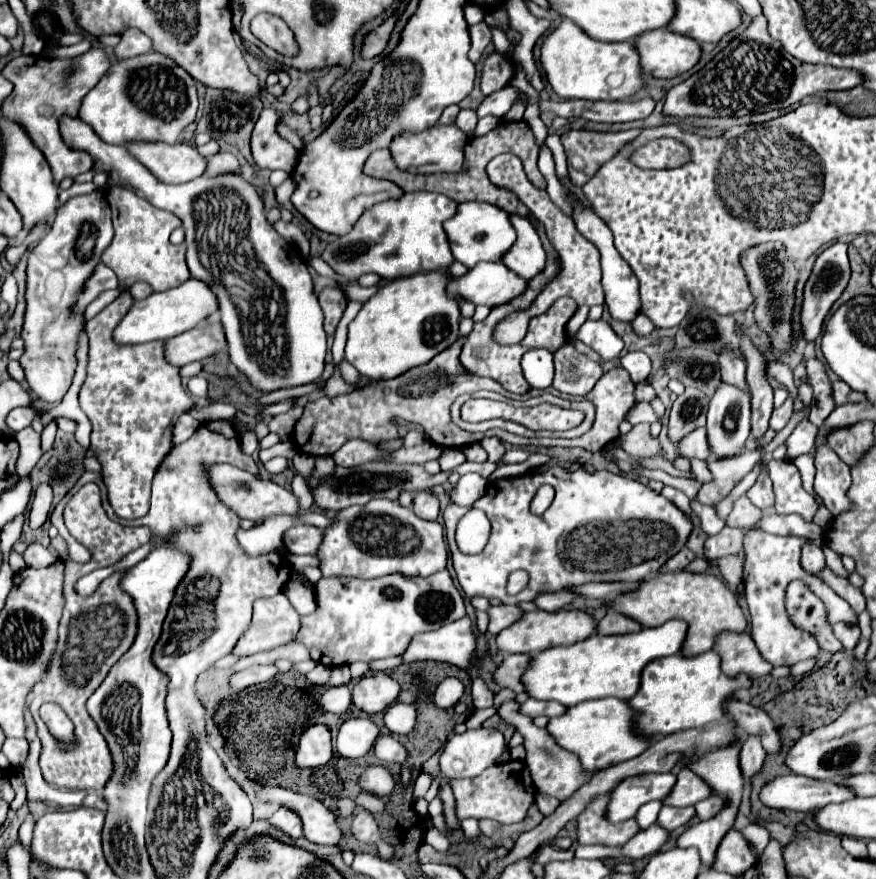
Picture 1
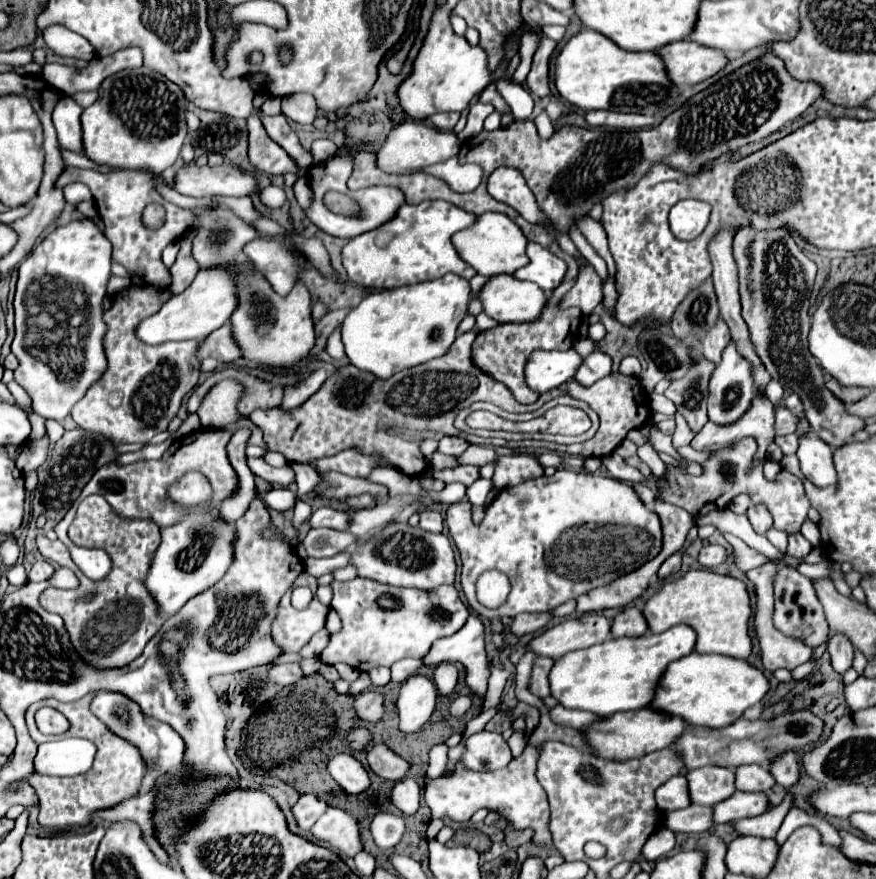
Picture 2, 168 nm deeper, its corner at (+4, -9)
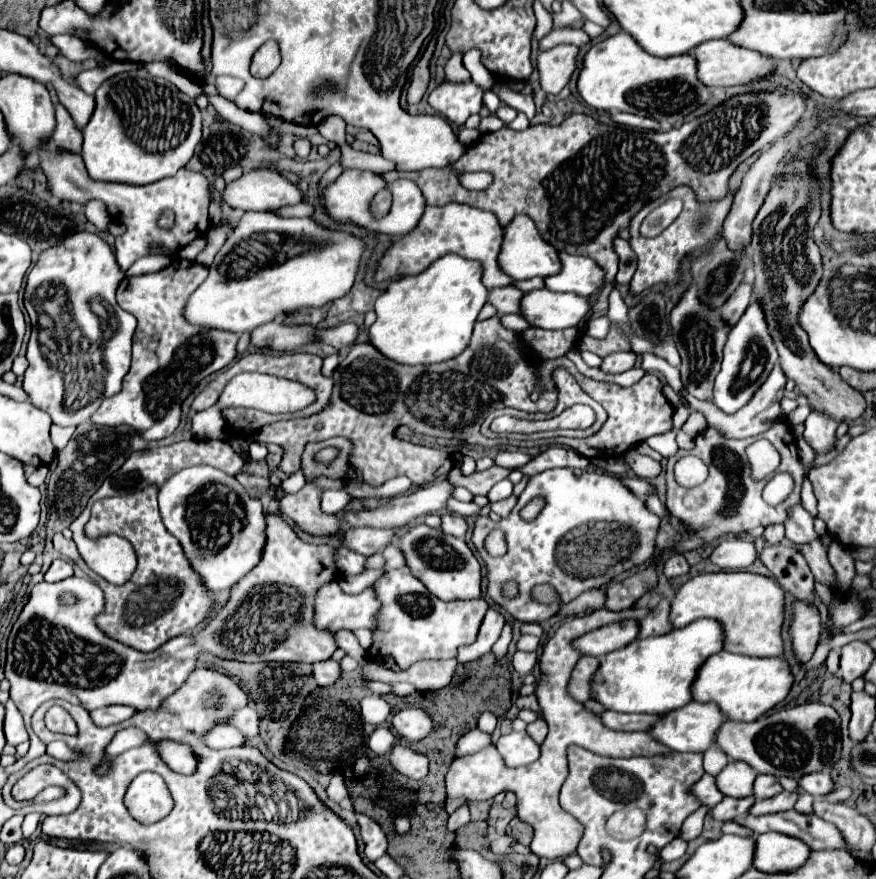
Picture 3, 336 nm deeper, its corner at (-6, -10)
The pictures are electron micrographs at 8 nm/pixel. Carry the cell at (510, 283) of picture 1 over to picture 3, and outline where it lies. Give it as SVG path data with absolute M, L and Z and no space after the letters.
M533 290L521 300L521 314L537 328L565 330L579 326L591 316L591 302L585 296Z

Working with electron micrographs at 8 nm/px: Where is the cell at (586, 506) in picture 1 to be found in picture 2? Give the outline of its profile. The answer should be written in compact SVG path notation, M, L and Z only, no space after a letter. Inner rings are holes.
M557 469L551 477L543 475L543 477L525 481L517 487L501 489L499 495L487 505L485 517L481 519L481 523L473 521L469 501L463 499L459 503L453 503L447 509L445 525L461 557L461 589L471 609L479 613L479 617L487 617L487 619L515 617L517 613L523 613L523 611L527 613L549 611L569 599L575 599L587 593L589 589L607 585L619 579L621 575L637 571L639 567L643 567L643 563L649 563L651 559L655 559L655 555L659 555L659 549L663 549L661 519L655 515L655 511L643 505L643 501L637 497L631 485L617 481L613 477L601 477L601 475L591 475L583 471L571 471L571 469ZM489 569L503 571L511 583L511 592L507 601L497 609L485 609L477 601L476 581L483 571L489 571Z

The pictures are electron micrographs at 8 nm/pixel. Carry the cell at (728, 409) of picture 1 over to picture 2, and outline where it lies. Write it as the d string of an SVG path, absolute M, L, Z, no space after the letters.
M729 343L729 347L723 351L721 363L715 367L709 381L709 421L721 425L735 423L735 419L739 419L739 415L747 411L753 397L755 397L755 389L751 379L751 365L735 351L735 345Z

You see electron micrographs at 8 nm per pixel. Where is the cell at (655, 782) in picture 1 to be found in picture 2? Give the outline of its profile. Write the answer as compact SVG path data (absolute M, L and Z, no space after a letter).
M683 775L671 777L667 783L663 783L655 791L655 801L659 809L673 811L673 809L683 809L689 805L689 793L687 793L687 779Z

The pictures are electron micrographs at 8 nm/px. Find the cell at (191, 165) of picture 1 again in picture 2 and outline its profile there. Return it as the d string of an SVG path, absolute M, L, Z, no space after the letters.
M189 163L177 169L173 177L173 189L189 197L213 197L213 195L251 195L255 191L257 179L233 165L219 167L199 167Z

